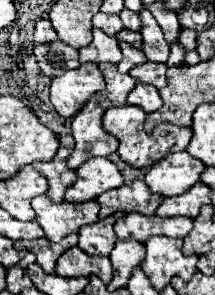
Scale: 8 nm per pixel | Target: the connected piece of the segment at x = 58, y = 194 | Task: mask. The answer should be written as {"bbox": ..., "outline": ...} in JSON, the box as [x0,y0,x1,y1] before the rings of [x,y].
{"bbox":[32,136,76,204],"outline":[[[62,136],[60,138],[60,150],[52,162],[34,162],[32,164],[38,172],[42,172],[48,178],[48,182],[50,182],[48,198],[54,200],[56,204],[64,202],[66,188],[70,188],[70,184],[74,184],[74,180],[76,180],[76,174],[66,166],[66,160],[68,160],[72,150],[74,150],[74,138]]]}

